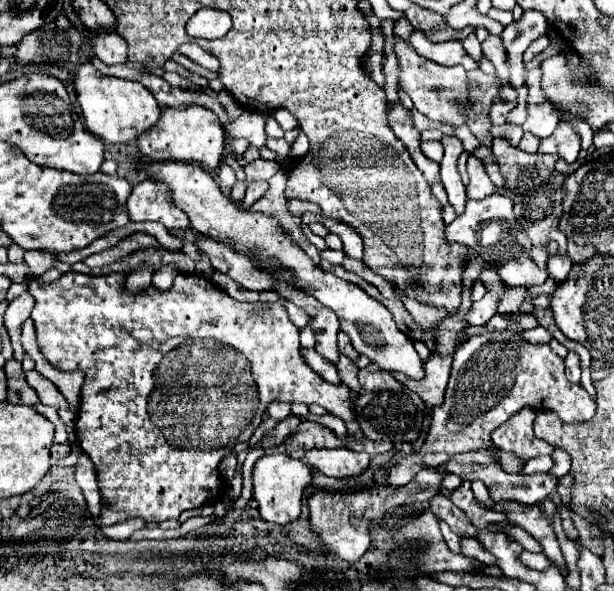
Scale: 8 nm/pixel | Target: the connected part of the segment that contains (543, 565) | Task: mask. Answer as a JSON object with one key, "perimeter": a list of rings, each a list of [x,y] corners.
{"perimeter":[[[523,551],[523,553],[519,555],[519,561],[521,561],[525,567],[535,569],[535,571],[545,571],[545,569],[551,565],[551,561],[549,561],[543,553],[529,553],[529,551]]]}

